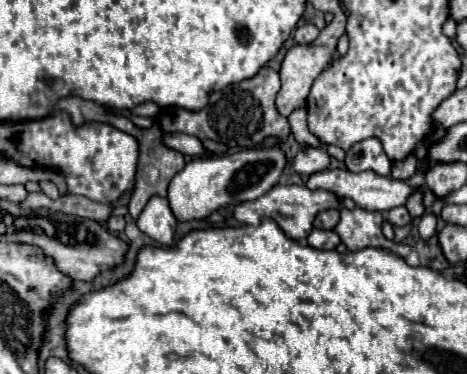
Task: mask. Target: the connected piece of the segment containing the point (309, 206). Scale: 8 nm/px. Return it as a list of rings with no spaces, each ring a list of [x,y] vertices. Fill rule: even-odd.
[[[278,184],[274,186],[270,192],[266,192],[264,196],[260,196],[258,200],[252,202],[242,202],[234,208],[234,218],[242,224],[250,224],[250,226],[258,226],[264,218],[272,218],[288,238],[304,242],[306,236],[312,232],[312,222],[316,218],[316,214],[324,212],[324,210],[340,210],[342,204],[338,200],[338,196],[334,192],[328,190],[308,190],[306,186],[286,186],[286,184]]]

